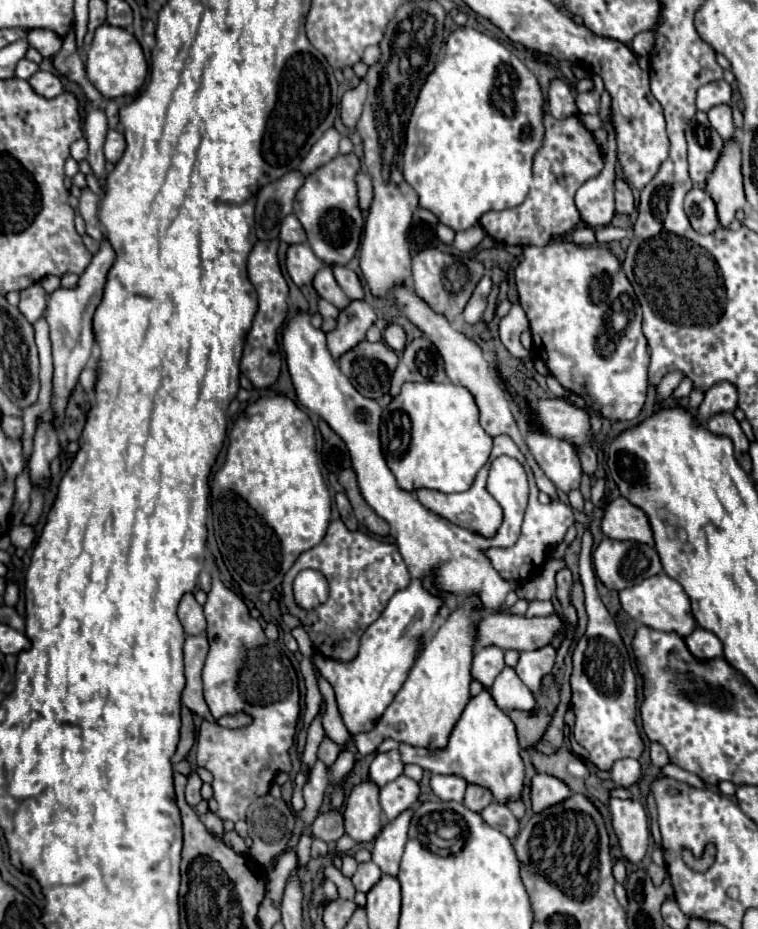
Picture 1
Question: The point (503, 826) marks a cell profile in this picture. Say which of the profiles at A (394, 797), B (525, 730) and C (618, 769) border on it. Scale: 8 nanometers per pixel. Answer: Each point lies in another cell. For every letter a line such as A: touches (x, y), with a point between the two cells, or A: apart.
A: apart
B: apart
C: apart

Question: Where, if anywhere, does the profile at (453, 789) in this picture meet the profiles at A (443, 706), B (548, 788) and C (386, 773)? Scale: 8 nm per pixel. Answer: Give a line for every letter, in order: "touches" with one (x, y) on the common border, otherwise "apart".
A: apart
B: apart
C: apart

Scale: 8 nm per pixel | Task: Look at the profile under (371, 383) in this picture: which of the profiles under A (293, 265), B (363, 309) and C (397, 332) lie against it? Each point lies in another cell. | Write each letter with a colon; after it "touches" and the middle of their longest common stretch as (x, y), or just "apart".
A: apart
B: touches (350, 349)
C: touches (390, 346)

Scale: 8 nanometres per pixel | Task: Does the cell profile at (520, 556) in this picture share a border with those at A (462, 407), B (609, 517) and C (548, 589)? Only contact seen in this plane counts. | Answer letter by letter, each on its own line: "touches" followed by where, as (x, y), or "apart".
A: touches (491, 449)
B: apart
C: touches (534, 573)

